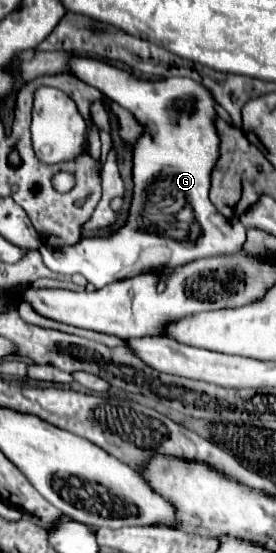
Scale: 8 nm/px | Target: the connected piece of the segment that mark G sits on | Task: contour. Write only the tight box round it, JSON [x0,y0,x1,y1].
[39,57,245,289]

